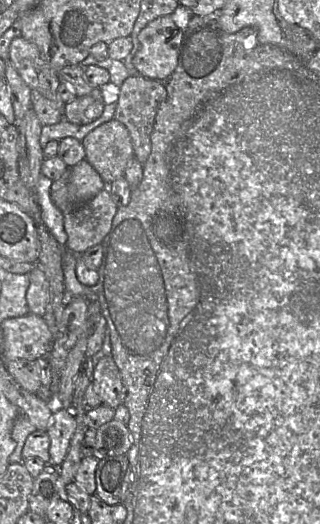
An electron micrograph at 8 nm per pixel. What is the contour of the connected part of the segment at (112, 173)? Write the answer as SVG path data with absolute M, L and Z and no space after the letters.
M115 118L89 132L82 145L85 160L107 186L125 176L128 164L135 157L128 129Z

